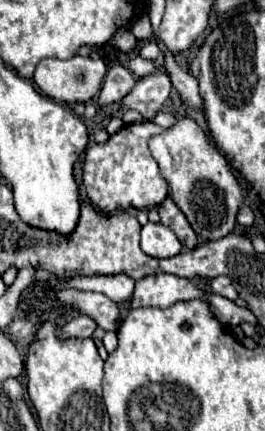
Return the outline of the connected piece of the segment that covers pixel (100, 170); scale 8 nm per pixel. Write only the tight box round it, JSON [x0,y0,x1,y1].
[84,124,168,214]

